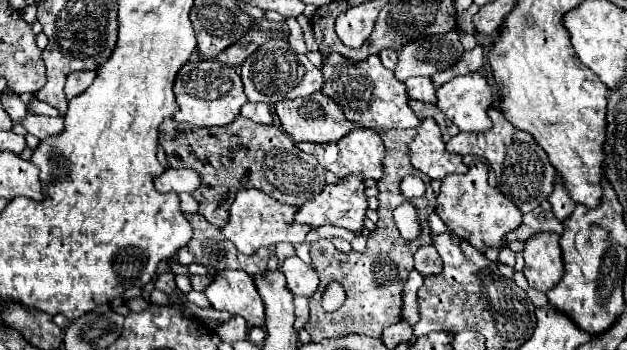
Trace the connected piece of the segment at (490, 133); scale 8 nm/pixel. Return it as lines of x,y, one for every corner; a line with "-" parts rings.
489,110
489,118
493,120
493,128
487,130
487,134
459,132
447,142
447,152
461,156
475,154
485,158
497,174
497,188
501,190
501,194
505,194
505,198
509,198
523,214
527,214
549,198
555,186
557,172
549,164
545,150
541,150
541,146
537,146
529,134
511,126
499,110

